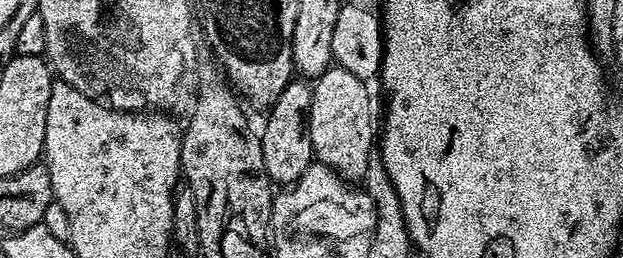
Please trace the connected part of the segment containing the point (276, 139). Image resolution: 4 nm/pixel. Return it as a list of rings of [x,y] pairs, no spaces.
[[[308,80],[288,82],[286,88],[282,88],[282,96],[278,96],[276,103],[267,111],[268,119],[264,122],[264,130],[259,131],[262,160],[266,164],[266,172],[273,183],[284,188],[297,182],[302,172],[306,172],[306,168],[314,162],[308,135],[308,113],[312,103],[312,88],[313,83]]]

